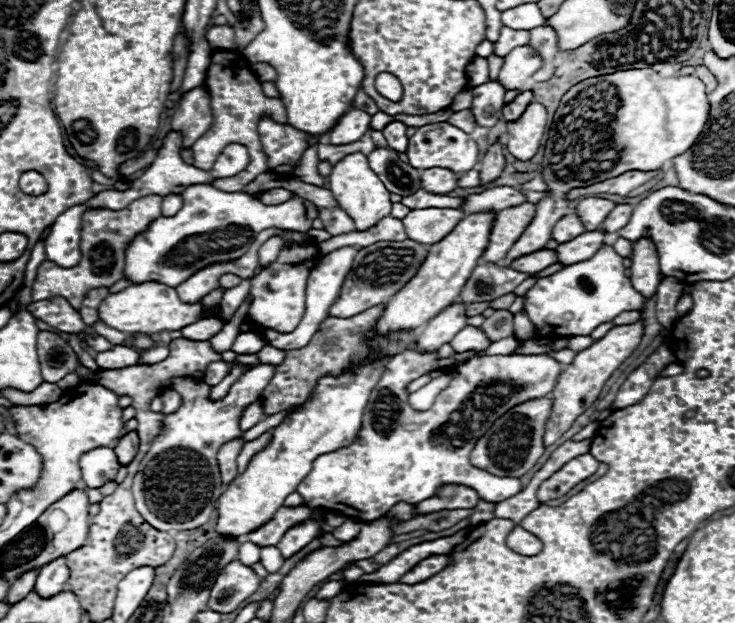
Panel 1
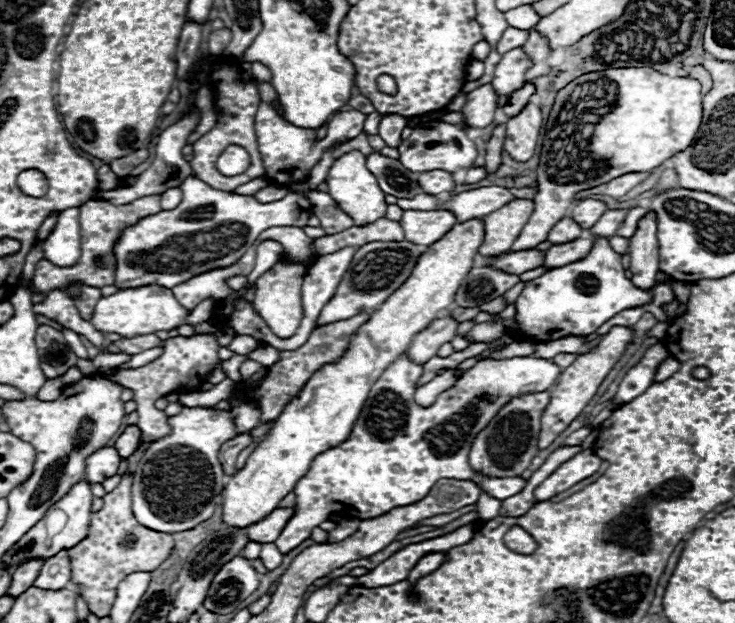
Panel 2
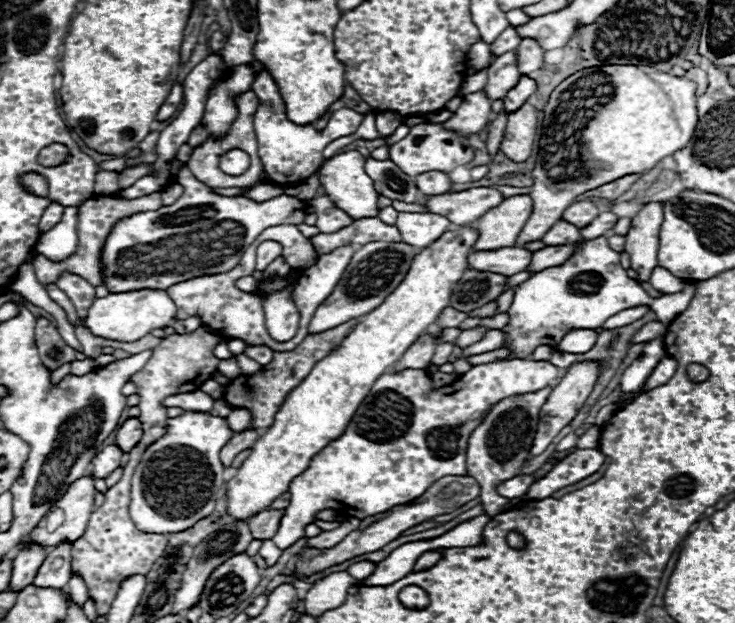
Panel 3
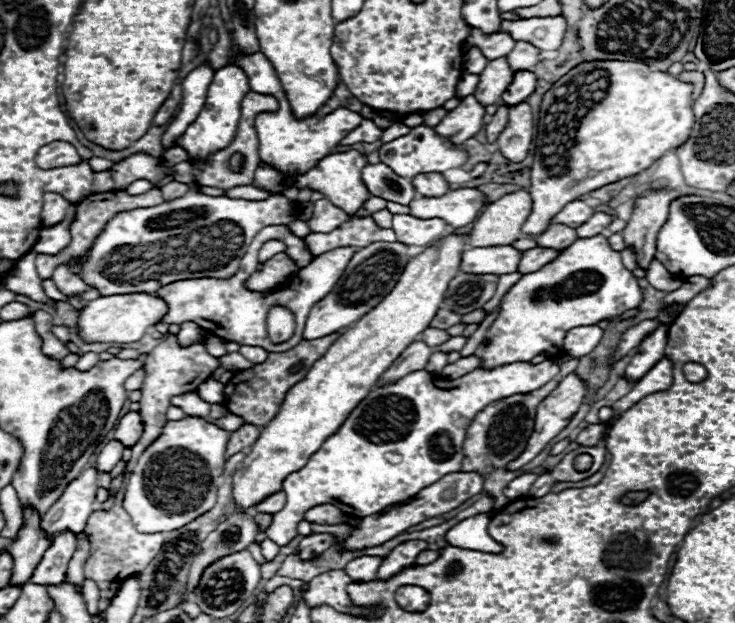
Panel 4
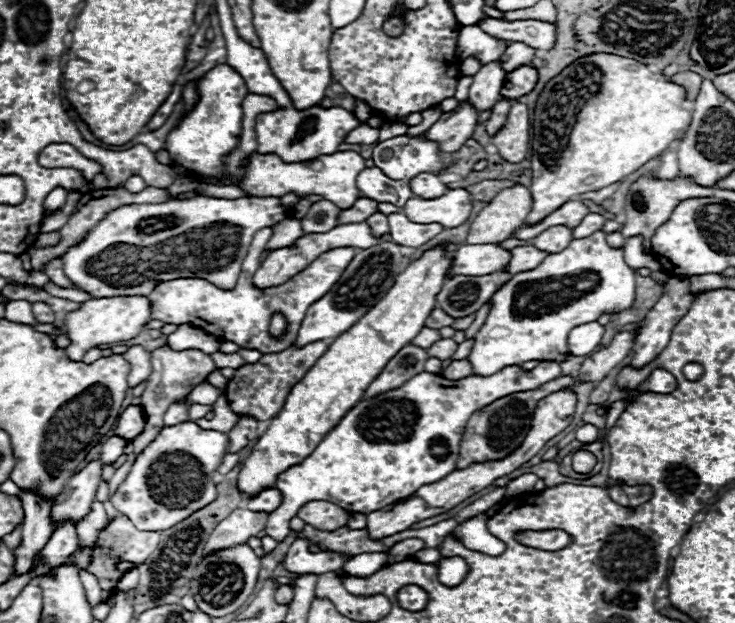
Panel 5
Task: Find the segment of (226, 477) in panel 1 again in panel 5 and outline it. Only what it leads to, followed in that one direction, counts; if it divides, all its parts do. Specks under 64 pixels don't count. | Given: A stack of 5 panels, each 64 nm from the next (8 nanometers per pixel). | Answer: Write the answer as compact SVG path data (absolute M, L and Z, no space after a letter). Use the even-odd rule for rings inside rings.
M240 418L238 424L228 432L228 452L234 454L234 452L240 452L242 448L246 448L246 444L252 444L260 438L258 434L258 422L254 418Z

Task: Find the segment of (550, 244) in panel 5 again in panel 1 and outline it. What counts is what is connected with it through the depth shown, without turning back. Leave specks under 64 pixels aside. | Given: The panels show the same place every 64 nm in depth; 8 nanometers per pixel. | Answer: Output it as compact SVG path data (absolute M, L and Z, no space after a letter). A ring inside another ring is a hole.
M572 212L572 214L566 214L562 220L558 220L558 224L552 230L552 238L562 244L562 242L568 242L568 240L580 236L582 232L586 232L582 220L578 218L576 212Z

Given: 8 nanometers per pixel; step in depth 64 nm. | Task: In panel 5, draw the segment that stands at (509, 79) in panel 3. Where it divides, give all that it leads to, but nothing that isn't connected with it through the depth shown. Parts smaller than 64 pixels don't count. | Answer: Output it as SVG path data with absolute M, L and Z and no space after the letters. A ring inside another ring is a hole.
M500 62L484 64L478 70L478 74L474 74L468 100L476 106L476 110L492 108L500 100L500 90L504 80L506 80L506 70L502 70Z

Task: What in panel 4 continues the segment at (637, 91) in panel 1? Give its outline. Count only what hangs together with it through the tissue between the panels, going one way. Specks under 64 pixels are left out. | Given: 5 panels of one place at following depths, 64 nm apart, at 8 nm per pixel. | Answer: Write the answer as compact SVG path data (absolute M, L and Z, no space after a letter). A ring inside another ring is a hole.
M608 60L608 62L584 62L576 68L572 68L566 76L562 76L558 80L558 84L554 84L542 98L540 104L540 114L538 114L538 124L536 124L536 138L534 138L534 164L532 164L532 186L530 186L530 196L532 196L532 212L530 218L526 220L526 224L522 226L524 236L540 236L542 232L546 232L546 228L550 226L550 220L568 204L578 200L582 194L598 190L606 184L612 184L616 180L622 180L626 176L634 176L646 168L650 168L658 158L662 158L668 150L680 148L688 138L690 138L690 128L694 126L694 112L692 112L692 84L682 82L666 72L652 72L646 64L638 64L638 62L618 62L618 60Z

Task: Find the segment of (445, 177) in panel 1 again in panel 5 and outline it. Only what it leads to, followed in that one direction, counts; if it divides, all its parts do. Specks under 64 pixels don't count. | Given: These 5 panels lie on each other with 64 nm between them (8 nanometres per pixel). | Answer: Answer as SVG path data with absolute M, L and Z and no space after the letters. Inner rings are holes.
M432 172L414 176L414 180L410 180L410 188L418 198L438 198L448 190L446 184L440 180L440 176Z

